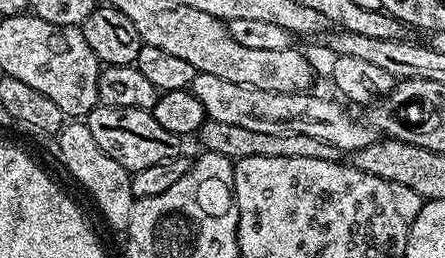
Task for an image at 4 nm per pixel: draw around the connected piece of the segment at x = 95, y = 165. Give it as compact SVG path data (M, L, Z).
M69 120L61 128L61 133L56 135L55 142L61 149L61 162L65 170L93 197L99 213L105 217L105 222L113 230L128 231L131 220L131 208L135 201L131 192L130 171L123 168L103 148L99 148L95 136L91 136L91 128L88 121Z

